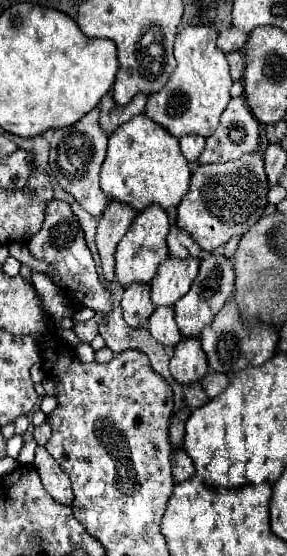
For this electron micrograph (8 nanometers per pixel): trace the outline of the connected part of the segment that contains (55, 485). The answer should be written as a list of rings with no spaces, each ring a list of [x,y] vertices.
[[[44,446],[36,448],[34,468],[40,474],[46,492],[50,492],[50,496],[56,502],[60,502],[64,506],[70,506],[72,500],[74,500],[74,494],[72,494],[72,484],[68,480],[68,474],[56,464],[56,460],[48,454],[48,450]]]

